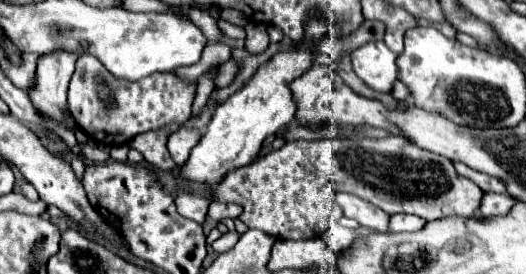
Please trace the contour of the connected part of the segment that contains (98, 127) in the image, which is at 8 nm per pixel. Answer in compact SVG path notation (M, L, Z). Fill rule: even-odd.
M82 55L76 61L76 71L68 87L68 107L76 119L76 125L96 143L122 145L134 139L138 133L160 129L172 121L186 123L190 119L190 107L196 95L196 83L188 85L172 73L154 73L142 81L118 81L110 77L96 57ZM98 85L108 87L108 99L100 95Z

